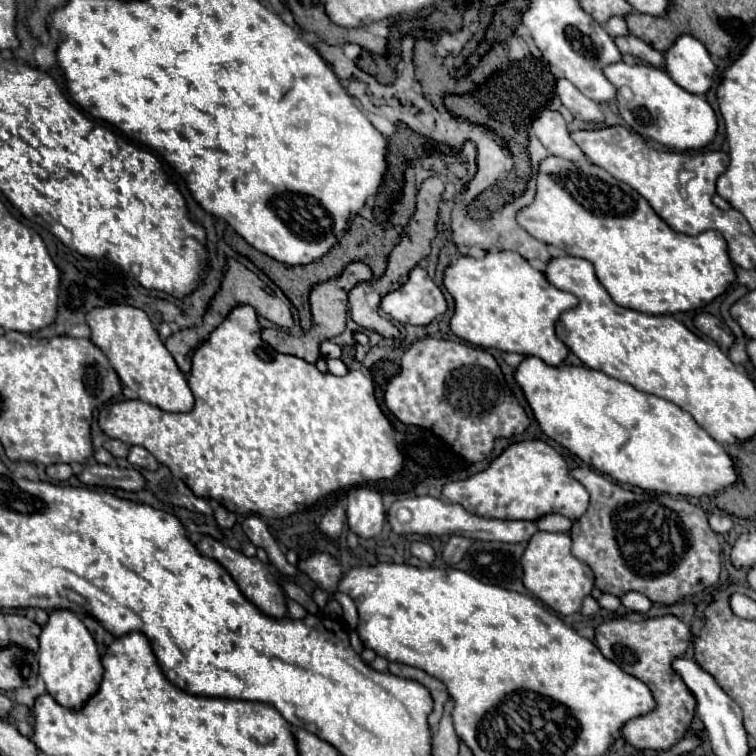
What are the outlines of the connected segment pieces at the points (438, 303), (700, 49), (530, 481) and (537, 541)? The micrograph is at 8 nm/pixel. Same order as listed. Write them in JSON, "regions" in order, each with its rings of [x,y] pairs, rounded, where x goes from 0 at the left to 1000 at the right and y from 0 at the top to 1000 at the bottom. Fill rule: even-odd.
{"regions":[[[[550,353],[542,358],[540,374],[529,380],[529,385],[519,385],[505,396],[503,409],[529,427],[563,433],[579,417],[590,414],[593,401],[566,361]]],[[[902,46],[881,70],[881,97],[907,120],[934,126],[950,94],[934,62],[915,46]]],[[[688,583],[675,589],[643,623],[608,639],[593,639],[585,652],[595,665],[608,665],[627,681],[693,689],[712,689],[725,679],[741,679],[762,689],[775,679],[780,663],[772,642],[754,628],[746,604],[720,583]]],[[[712,702],[701,716],[698,724],[688,739],[690,745],[690,771],[693,776],[709,787],[720,800],[725,800],[730,808],[738,808],[741,813],[757,813],[767,808],[770,792],[780,787],[786,776],[786,761],[778,747],[765,742],[754,731],[754,708],[751,705],[725,705]]]]}

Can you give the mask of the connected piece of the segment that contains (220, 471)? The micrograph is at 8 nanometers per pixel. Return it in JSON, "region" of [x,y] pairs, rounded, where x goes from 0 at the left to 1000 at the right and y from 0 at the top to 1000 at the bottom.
{"region":[[[331,403],[312,406],[296,422],[296,427],[278,443],[278,448],[259,462],[259,467],[254,472],[254,493],[251,493],[249,509],[251,509],[251,515],[254,515],[254,520],[259,525],[259,536],[257,536],[257,541],[251,546],[220,546],[220,544],[212,544],[209,538],[201,538],[201,536],[196,536],[190,530],[156,530],[156,533],[151,533],[151,536],[144,534],[131,544],[130,561],[143,578],[159,581],[167,589],[185,589],[185,591],[196,594],[212,612],[217,612],[228,623],[230,631],[241,634],[254,647],[254,652],[259,657],[283,660],[283,663],[294,665],[299,673],[304,673],[304,676],[339,679],[344,684],[376,687],[376,684],[381,684],[386,679],[394,679],[394,676],[415,668],[421,660],[431,657],[434,652],[466,644],[466,642],[484,642],[489,636],[519,634],[534,618],[534,602],[529,599],[526,586],[521,581],[521,565],[516,562],[516,557],[511,554],[511,549],[505,546],[505,541],[503,541],[503,536],[497,530],[492,497],[488,493],[479,493],[479,491],[460,491],[460,496],[444,499],[439,493],[423,493],[418,488],[418,483],[410,483],[402,475],[365,467],[354,454],[347,451],[347,446],[344,446],[344,427],[339,425],[339,409],[331,406]]]}

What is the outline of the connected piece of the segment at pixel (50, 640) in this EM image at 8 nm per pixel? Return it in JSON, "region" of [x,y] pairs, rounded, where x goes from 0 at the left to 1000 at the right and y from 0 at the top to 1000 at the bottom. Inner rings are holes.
{"region":[[[69,808],[66,821],[56,829],[53,840],[53,896],[61,903],[61,914],[87,938],[108,938],[111,930],[130,914],[135,901],[135,877],[130,856],[111,829],[111,824],[95,808]]]}

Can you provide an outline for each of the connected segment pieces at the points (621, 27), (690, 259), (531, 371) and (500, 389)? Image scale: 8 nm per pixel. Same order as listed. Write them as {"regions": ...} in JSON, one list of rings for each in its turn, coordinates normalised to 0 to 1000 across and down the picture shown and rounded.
{"regions":[[[[807,25],[799,38],[810,46],[810,49],[820,49],[820,46],[831,46],[831,36],[825,25]]],[[[741,208],[720,210],[712,226],[709,269],[688,279],[685,295],[717,321],[780,345],[812,401],[847,414],[921,411],[974,372],[960,316],[950,306],[921,313],[892,308],[847,255],[778,210],[767,216]]],[[[696,472],[688,480],[683,488],[683,504],[690,512],[717,570],[765,602],[772,612],[783,615],[799,628],[807,628],[817,639],[884,655],[942,657],[976,636],[971,607],[960,599],[960,594],[944,583],[910,544],[902,544],[897,536],[876,525],[849,520],[831,507],[799,496],[796,491],[757,483],[728,485],[712,472]]],[[[563,446],[548,454],[532,475],[529,493],[516,501],[508,530],[532,560],[571,567],[601,599],[624,612],[648,604],[659,578],[677,581],[701,562],[656,475],[635,459],[593,448]]]]}

